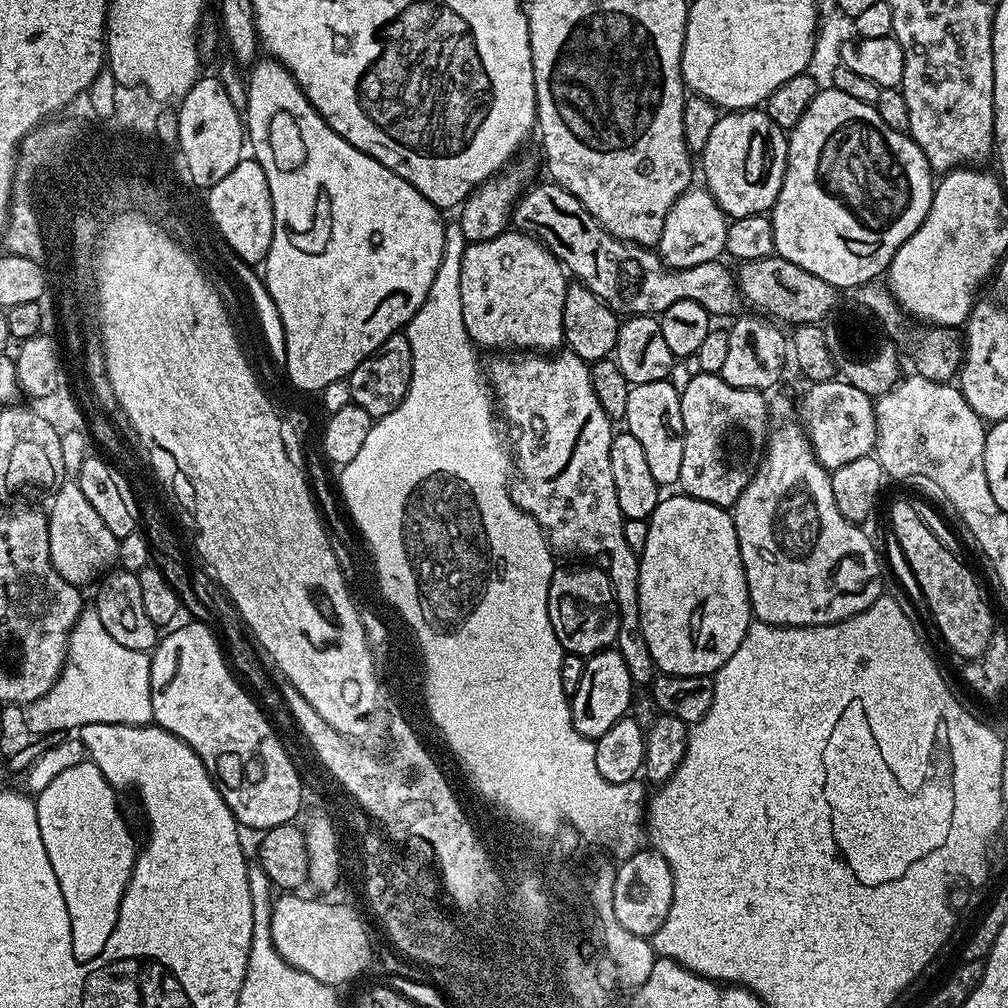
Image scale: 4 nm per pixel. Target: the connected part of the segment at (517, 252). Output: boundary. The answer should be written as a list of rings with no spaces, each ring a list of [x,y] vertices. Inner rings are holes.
[[[505,230],[489,240],[473,240],[462,254],[460,273],[462,322],[466,322],[473,344],[481,349],[512,348],[508,350],[527,350],[532,354],[552,354],[564,344],[564,307],[570,280],[559,258],[536,237]]]

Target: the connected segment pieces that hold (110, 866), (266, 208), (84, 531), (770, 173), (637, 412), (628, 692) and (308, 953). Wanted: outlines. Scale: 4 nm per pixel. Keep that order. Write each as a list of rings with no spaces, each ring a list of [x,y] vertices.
[[[85,760],[77,766],[62,770],[61,774],[35,797],[39,836],[46,848],[55,877],[58,878],[59,889],[62,890],[67,913],[70,915],[71,954],[80,963],[93,961],[107,948],[116,923],[112,920],[106,922],[106,914],[110,914],[109,917],[114,920],[120,916],[121,898],[132,876],[138,855],[138,846],[134,844],[124,824],[115,795],[117,796],[116,790],[98,766]]]
[[[243,158],[234,170],[230,170],[230,174],[215,181],[207,192],[207,215],[212,222],[220,225],[228,240],[236,244],[238,258],[251,266],[263,262],[268,256],[272,241],[274,210],[270,198],[270,186],[266,182],[266,174],[259,162],[254,158]]]
[[[64,468],[47,518],[51,564],[72,585],[84,588],[106,576],[120,559],[120,539],[107,529],[106,522],[82,493],[77,470]]]
[[[746,108],[742,112],[725,111],[714,126],[702,153],[704,180],[708,193],[716,199],[724,215],[737,220],[767,213],[782,190],[788,165],[788,138],[767,111]]]
[[[671,379],[659,380],[658,382],[642,382],[629,387],[626,398],[626,414],[623,423],[646,453],[646,463],[650,465],[650,474],[654,474],[654,482],[661,486],[673,484],[679,485],[682,474],[682,446],[684,445],[684,427],[682,426],[682,406],[680,405],[681,389],[672,385]]]
[[[607,647],[604,651],[596,652],[587,657],[584,662],[582,682],[578,682],[578,690],[570,698],[572,706],[572,721],[587,740],[595,742],[614,722],[629,715],[634,699],[634,683],[630,670],[622,654],[615,647]]]
[[[284,892],[273,899],[271,938],[286,963],[328,987],[342,988],[356,979],[374,958],[370,936],[354,907],[302,898],[294,892]]]

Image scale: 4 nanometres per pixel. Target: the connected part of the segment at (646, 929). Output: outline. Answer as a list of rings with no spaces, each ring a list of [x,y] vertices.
[[[642,848],[615,869],[613,906],[616,918],[630,932],[650,938],[662,926],[673,901],[673,874],[660,852]]]

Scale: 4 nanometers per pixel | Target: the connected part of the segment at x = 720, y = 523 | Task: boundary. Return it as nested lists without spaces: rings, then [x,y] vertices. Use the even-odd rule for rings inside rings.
[[[677,494],[677,496],[665,495],[647,521],[646,546],[638,556],[640,562],[640,577],[638,578],[640,630],[641,634],[645,636],[646,646],[649,647],[650,654],[653,656],[655,667],[665,676],[712,676],[730,658],[730,654],[734,654],[734,650],[738,650],[738,646],[742,646],[742,638],[746,638],[746,630],[754,620],[752,603],[748,597],[748,583],[744,573],[744,563],[738,546],[738,534],[732,521],[731,511],[714,506],[710,502],[702,502],[693,496],[683,494]]]

